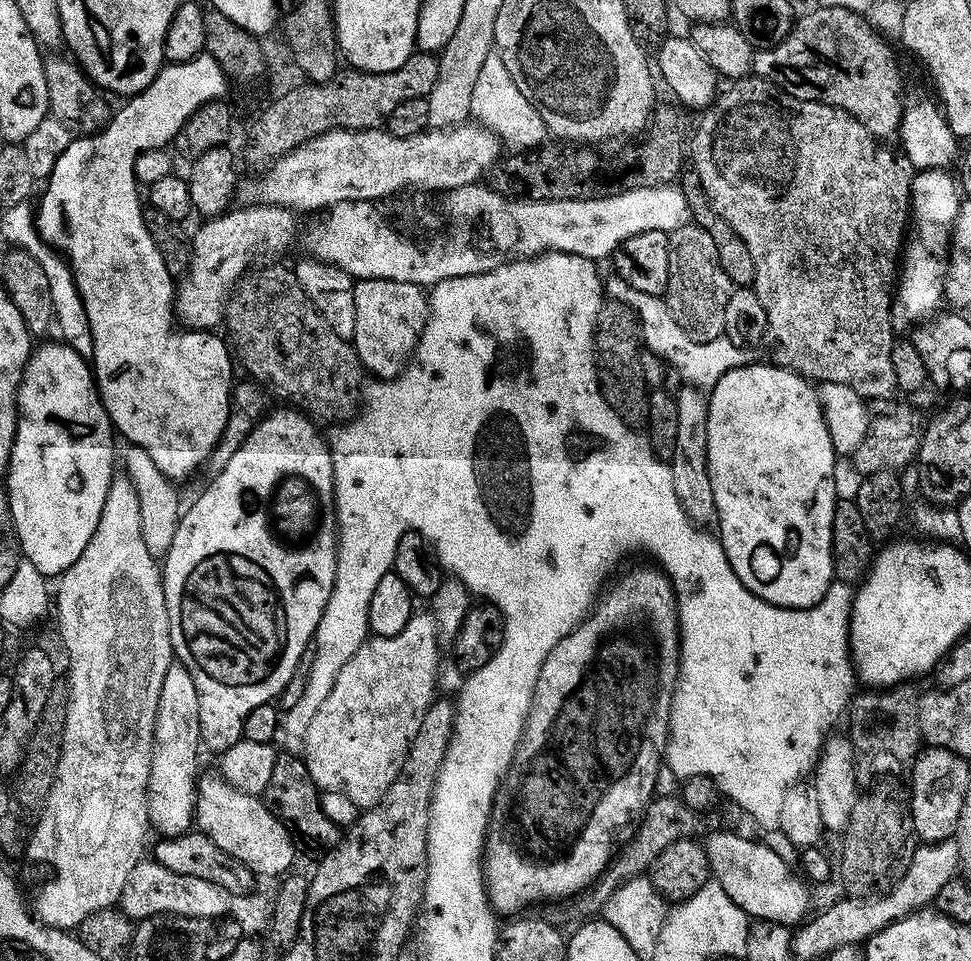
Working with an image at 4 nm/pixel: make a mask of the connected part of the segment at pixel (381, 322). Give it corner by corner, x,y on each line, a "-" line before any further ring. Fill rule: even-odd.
356,280
351,345
373,377
391,380
404,371
428,321
428,296
419,284
394,280

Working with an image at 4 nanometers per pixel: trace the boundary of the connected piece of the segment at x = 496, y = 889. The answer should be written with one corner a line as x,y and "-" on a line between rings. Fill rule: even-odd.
651,567
632,568
625,576
618,577
612,585
609,583
599,593
592,611
585,616
584,621
566,638
562,638
562,642
558,642
554,650
550,650
538,674
532,705
528,711
528,721
524,724
524,733
520,735
520,744
516,747
512,765
500,781
500,789
497,790
496,799
492,802
492,813
488,816
488,830
482,849
482,884
493,912
501,917
515,917
523,913
520,912
523,908
528,908
539,900
564,900
567,896
576,898
585,890
591,889
617,855
618,845
625,839
624,831
628,827
631,829
643,817
648,805
657,795
656,779
660,776
660,768
662,770
662,757
665,755
665,745
669,738
672,695
676,688
680,659
680,633
677,632
676,595
672,593
672,581
659,567

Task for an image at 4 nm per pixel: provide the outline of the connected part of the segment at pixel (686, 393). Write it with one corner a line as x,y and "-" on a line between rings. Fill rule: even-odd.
683,385
675,396
678,408
678,429
674,454
668,465
671,470
671,481
678,502
692,522
698,526
708,526
715,523
716,507
713,491
710,487
708,470
708,399
698,387

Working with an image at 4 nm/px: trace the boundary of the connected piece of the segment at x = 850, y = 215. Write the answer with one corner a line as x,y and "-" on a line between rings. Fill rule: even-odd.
749,74
738,78
737,80
729,80
717,91
715,100
711,105
703,109
700,125
696,128
696,133
690,136
690,168
697,178
700,179
702,190
706,194
706,198
712,204
712,208
722,216
733,227
734,233
738,234
742,241
746,242
746,247
750,250
750,255
754,258
754,287
758,298
762,298
762,306
766,306
766,334
764,335
764,344
768,348
767,359
775,364
777,368
788,368
791,372
797,372
799,376
807,378
812,382
842,382
842,386
850,386
850,390
854,390
858,395
863,396
865,401
887,400
897,395
896,379
894,378
894,365
890,363
890,350
892,349
892,341
894,333
892,333
892,316
894,320
894,285
898,280
898,261
902,256
902,249
906,244
906,235
910,228
910,209
912,207
912,179
914,177
914,169
903,151
887,148
887,143
881,142
877,136
862,122
858,122
858,118
854,118
846,110
835,108
829,104
824,104
821,100
803,100
802,98
794,98
790,93
783,92
781,88
774,82
764,80
761,76

